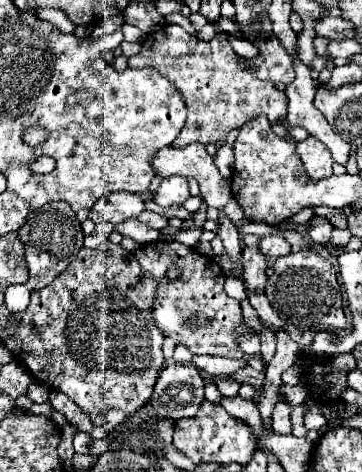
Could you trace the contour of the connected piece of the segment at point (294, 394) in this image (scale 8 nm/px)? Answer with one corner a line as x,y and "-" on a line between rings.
281,385
279,391
291,401
291,405
301,405
305,401
305,397
307,397
307,389
303,385
295,385
295,387

